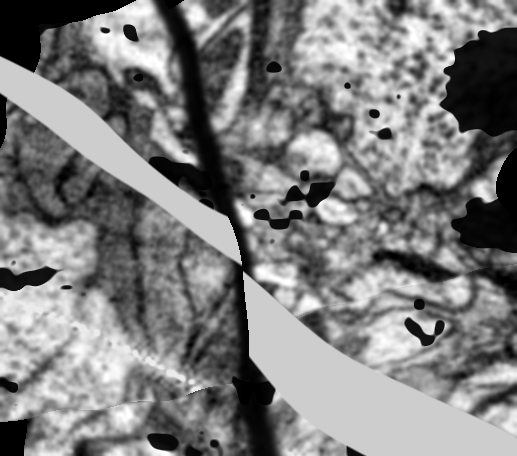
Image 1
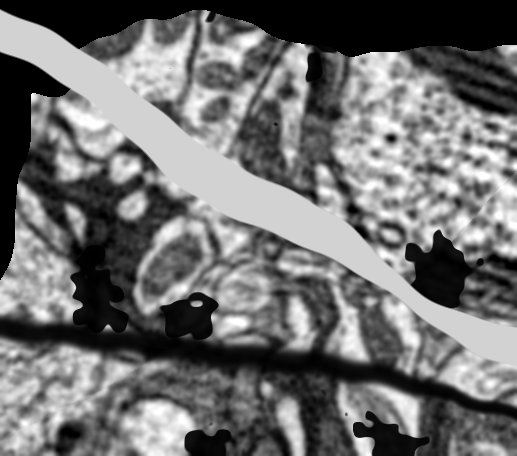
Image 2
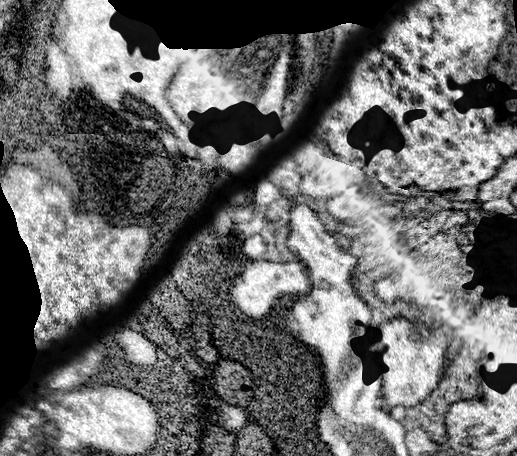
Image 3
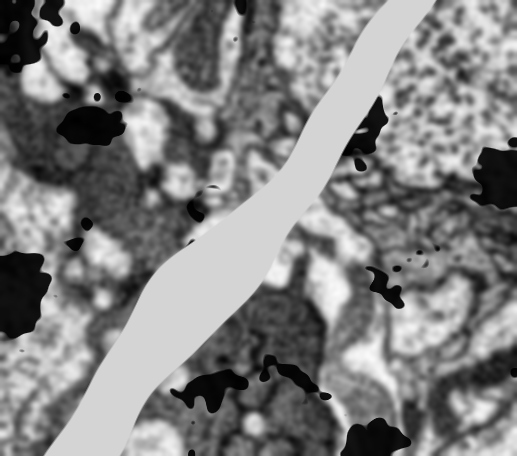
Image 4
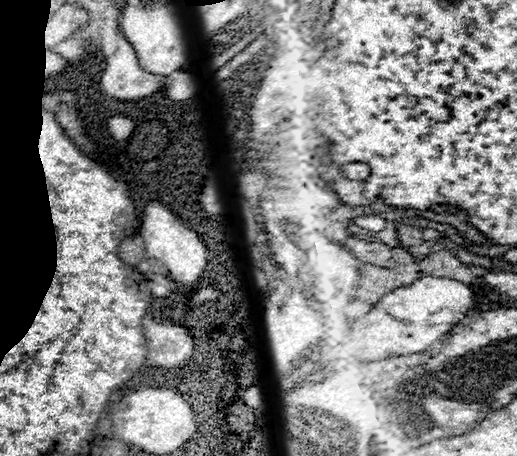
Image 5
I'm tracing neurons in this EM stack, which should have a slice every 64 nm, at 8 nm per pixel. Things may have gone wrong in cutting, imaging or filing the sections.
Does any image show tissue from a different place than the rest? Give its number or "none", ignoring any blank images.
none

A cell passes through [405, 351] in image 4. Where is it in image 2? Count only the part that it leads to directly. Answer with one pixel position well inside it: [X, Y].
[466, 385]

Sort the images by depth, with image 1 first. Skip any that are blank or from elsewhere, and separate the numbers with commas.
1, 3, 4, 5, 2

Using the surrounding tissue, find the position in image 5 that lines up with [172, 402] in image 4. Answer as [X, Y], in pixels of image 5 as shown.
[180, 372]

